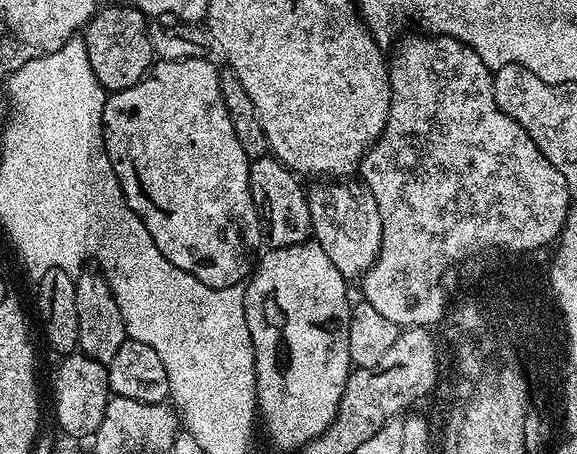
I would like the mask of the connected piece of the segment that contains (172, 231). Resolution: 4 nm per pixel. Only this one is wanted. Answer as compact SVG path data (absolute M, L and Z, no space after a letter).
M209 58L161 60L154 63L138 84L127 90L114 92L106 99L103 106L101 137L105 139L105 153L115 170L117 181L123 190L129 209L143 222L147 234L151 234L159 254L163 254L163 258L167 258L167 262L171 262L179 270L191 274L209 288L236 288L242 282L248 281L255 267L255 257L258 255L257 247L263 244L263 225L249 185L251 161L247 154L243 154L243 146L239 146L239 138L235 138L235 126L231 126L231 118L227 114L227 106L223 102L221 74L218 65L213 65Z

